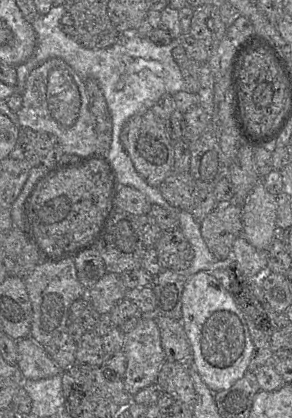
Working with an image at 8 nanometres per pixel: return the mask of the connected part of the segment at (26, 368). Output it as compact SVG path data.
M32 338L17 340L17 367L25 380L41 380L62 374L56 363L46 353L44 347Z

